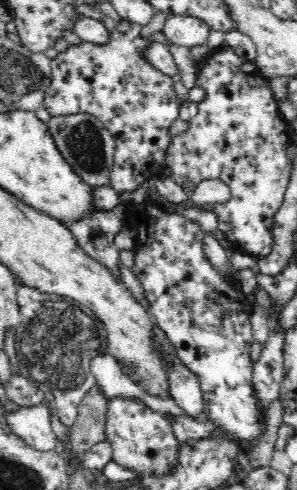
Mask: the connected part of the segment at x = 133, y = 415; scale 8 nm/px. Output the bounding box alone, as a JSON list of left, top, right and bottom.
[105,396,180,474]

